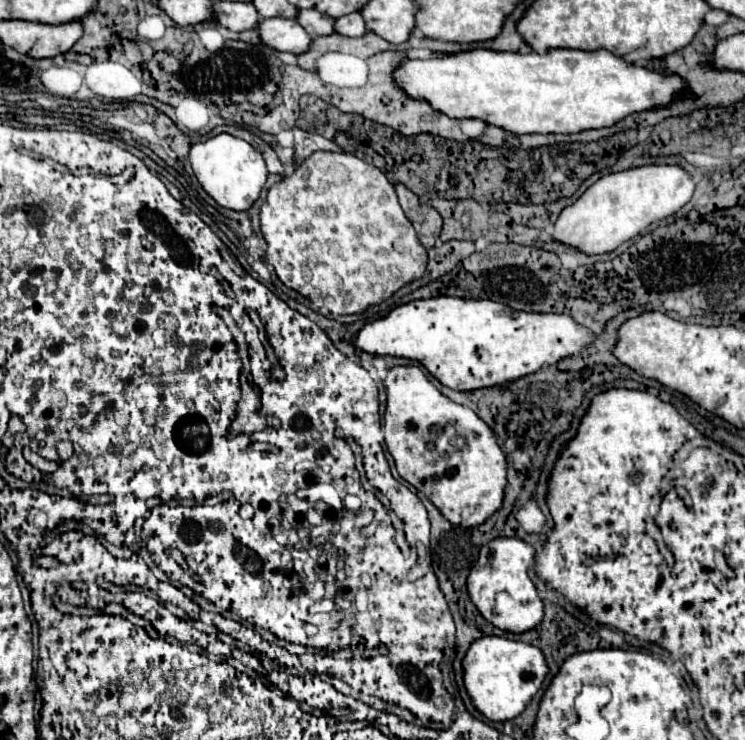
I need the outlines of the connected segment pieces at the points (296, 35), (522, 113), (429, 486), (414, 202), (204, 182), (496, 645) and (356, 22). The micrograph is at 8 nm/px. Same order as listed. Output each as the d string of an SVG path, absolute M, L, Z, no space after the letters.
M264 18L258 22L256 32L262 44L280 52L302 54L308 50L312 42L312 38L304 32L304 28L290 18Z
M474 48L426 60L404 60L394 68L394 84L412 100L426 100L444 116L484 120L516 136L572 134L612 126L628 114L664 106L686 90L682 78L628 64L608 50L520 54Z
M394 366L384 380L386 386L386 412L384 412L384 442L394 458L398 474L422 492L454 526L480 526L494 514L504 496L506 486L506 460L496 444L494 432L466 406L442 396L434 384L428 382L418 366Z
M394 184L394 190L398 194L398 200L400 200L400 206L402 206L406 218L414 224L414 228L418 232L420 244L426 250L434 248L434 244L442 232L442 216L438 216L438 210L428 204L422 204L418 200L418 196L404 184Z
M218 134L206 142L194 144L190 148L190 162L200 186L220 206L230 210L248 210L258 200L268 176L262 154L246 140L240 140L230 134Z
M484 636L474 640L462 658L462 668L464 688L472 706L492 722L516 718L526 708L530 698L540 690L548 674L546 660L538 648L500 636Z
M352 12L350 16L340 16L334 20L334 30L344 36L362 36L366 32L366 24L358 12Z

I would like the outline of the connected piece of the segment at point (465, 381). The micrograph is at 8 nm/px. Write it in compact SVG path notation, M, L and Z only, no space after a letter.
M436 296L428 300L412 300L408 304L396 306L390 314L380 320L368 322L352 340L354 348L376 354L376 356L400 356L420 362L436 380L452 390L476 390L486 386L504 384L520 376L538 372L542 366L556 364L558 360L580 352L580 348L592 342L596 336L576 324L568 314L546 314L546 312L518 312L498 304L494 300L474 300L474 298L454 298Z

